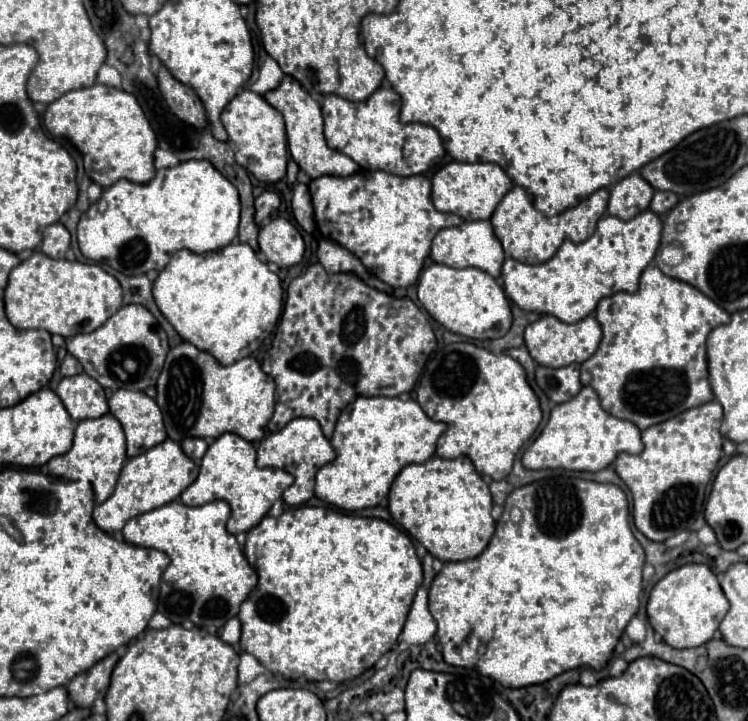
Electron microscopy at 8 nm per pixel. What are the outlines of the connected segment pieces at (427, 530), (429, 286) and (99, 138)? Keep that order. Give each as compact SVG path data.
M432 456L424 464L406 466L392 482L388 510L410 536L442 562L476 558L494 534L488 484L480 478L466 456L454 460Z
M430 264L420 274L418 300L424 311L446 330L474 340L500 338L510 330L512 324L510 302L502 286L488 272L478 268L456 270L442 264Z
M104 84L70 90L46 108L42 122L48 134L56 138L68 138L82 152L88 178L104 188L120 178L142 184L156 174L156 134L150 128L136 98L124 90Z

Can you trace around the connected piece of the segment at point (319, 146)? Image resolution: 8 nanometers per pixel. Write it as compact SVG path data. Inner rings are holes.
M284 76L282 82L264 94L266 102L272 104L278 112L282 112L284 120L286 120L286 137L288 142L288 150L294 162L310 176L310 178L318 178L318 176L350 176L354 172L358 172L358 164L354 166L354 160L348 158L346 154L328 148L324 134L322 134L322 112L320 112L320 104L316 100L312 100L312 96L290 76Z

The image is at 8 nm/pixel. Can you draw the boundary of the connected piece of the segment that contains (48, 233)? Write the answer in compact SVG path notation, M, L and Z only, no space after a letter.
M52 224L44 230L44 240L40 250L50 258L64 258L70 246L70 234L62 224Z

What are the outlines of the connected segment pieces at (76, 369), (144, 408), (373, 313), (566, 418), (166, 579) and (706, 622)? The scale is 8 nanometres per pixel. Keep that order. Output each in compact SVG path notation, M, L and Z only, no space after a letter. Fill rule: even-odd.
M66 354L66 358L64 358L62 364L60 364L60 374L62 374L62 376L76 376L76 374L80 374L80 372L82 372L80 362L78 362L74 356Z
M116 390L110 400L110 414L122 424L128 456L138 456L166 440L162 412L144 392Z
M314 264L304 276L290 282L272 348L262 360L262 370L274 378L278 390L284 390L276 400L276 410L268 430L278 432L282 426L286 426L286 422L308 416L320 422L326 438L332 438L340 412L358 396L394 398L410 392L434 348L436 336L432 326L410 298L396 298L378 292L352 274L328 276L320 264ZM392 316L398 316L398 320L394 320L398 322L398 328L386 328L386 322Z
M584 386L572 400L552 408L548 424L526 448L522 464L530 470L564 468L576 472L598 472L612 464L620 452L640 454L642 448L644 444L640 440L640 430L628 420L620 420L606 414L600 408L598 394L594 392L594 388Z
M174 500L132 518L124 526L122 534L126 542L142 548L156 548L170 556L170 566L162 576L158 598L158 612L170 622L192 622L208 630L220 630L238 614L240 604L256 586L256 570L246 562L236 538L226 530L228 518L230 506L222 500L204 506L186 506Z
M686 564L668 572L650 592L648 620L660 638L672 648L694 648L706 644L718 630L720 620L728 610L726 596L718 584L716 574L706 564Z

